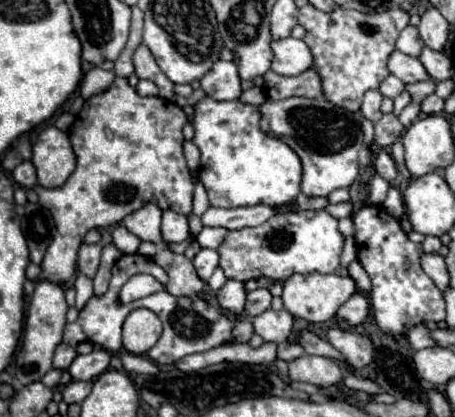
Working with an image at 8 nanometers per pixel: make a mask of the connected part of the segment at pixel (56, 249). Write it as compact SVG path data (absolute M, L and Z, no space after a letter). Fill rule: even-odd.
M125 77L115 81L101 93L89 97L69 129L69 137L77 155L77 167L65 185L45 189L35 185L39 203L53 213L57 235L49 245L41 277L53 283L67 283L75 275L77 253L87 231L119 225L129 213L145 203L157 203L161 209L191 213L193 179L183 157L185 111L161 97L141 97Z

